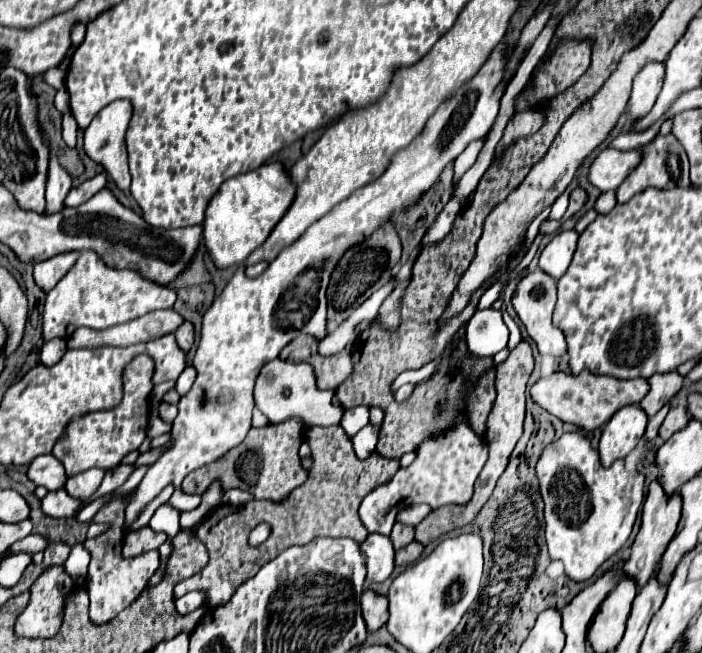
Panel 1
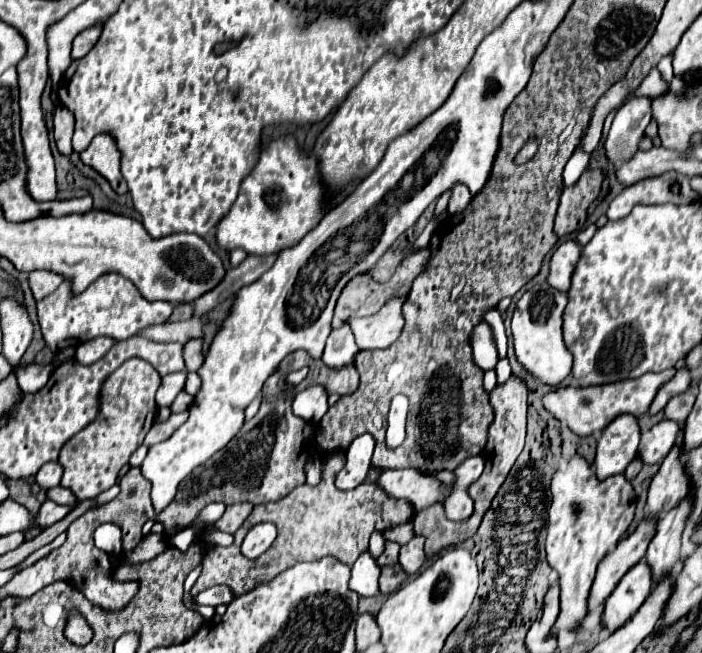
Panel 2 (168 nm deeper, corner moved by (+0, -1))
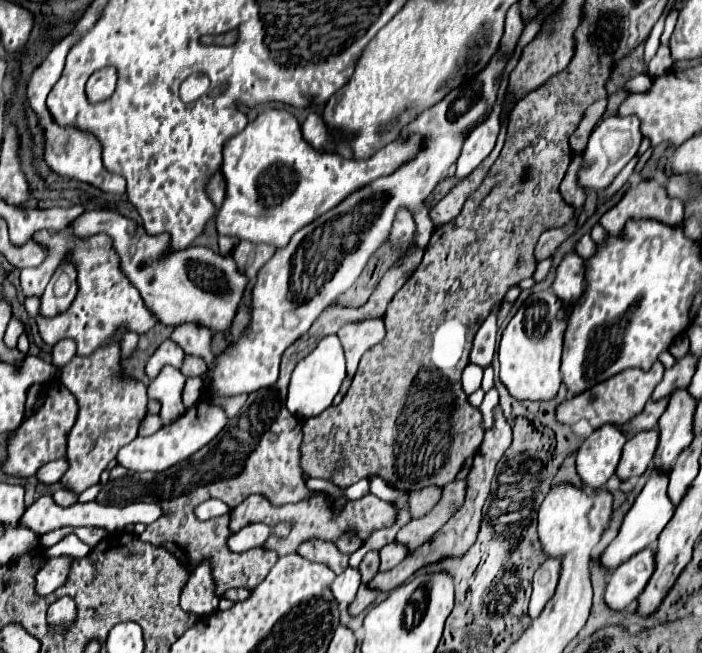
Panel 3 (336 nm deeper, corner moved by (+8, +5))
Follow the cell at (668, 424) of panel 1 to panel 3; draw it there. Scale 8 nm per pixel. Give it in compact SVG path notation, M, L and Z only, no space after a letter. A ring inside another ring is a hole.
M649 430L649 434L637 434L627 440L621 462L617 466L617 478L627 480L631 476L641 476L655 454L657 448L657 430Z

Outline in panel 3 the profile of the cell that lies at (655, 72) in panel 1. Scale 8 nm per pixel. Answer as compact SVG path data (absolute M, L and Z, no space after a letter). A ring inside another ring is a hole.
M621 116L603 118L599 126L593 130L589 144L583 152L583 164L577 172L577 184L583 190L589 190L589 188L595 192L605 190L613 182L613 178L625 168L625 164L637 154L641 140L643 136L639 132L637 118L621 118Z

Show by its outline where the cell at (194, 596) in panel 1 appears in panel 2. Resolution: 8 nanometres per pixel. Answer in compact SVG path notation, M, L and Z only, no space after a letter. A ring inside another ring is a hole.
M213 586L213 588L199 592L191 600L197 606L219 606L219 604L229 604L233 600L233 594L225 586Z

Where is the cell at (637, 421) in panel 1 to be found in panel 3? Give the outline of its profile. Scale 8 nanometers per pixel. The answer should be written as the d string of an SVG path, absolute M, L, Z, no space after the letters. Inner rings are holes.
M611 424L585 438L575 458L581 482L591 488L603 486L615 474L625 440L625 434Z

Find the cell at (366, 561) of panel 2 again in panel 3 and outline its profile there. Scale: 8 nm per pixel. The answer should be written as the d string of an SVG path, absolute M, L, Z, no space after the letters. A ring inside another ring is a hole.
M345 568L343 574L339 574L333 584L331 584L331 592L335 596L335 600L341 604L341 602L353 602L355 594L357 594L357 588L361 584L361 574L357 574L355 568Z

